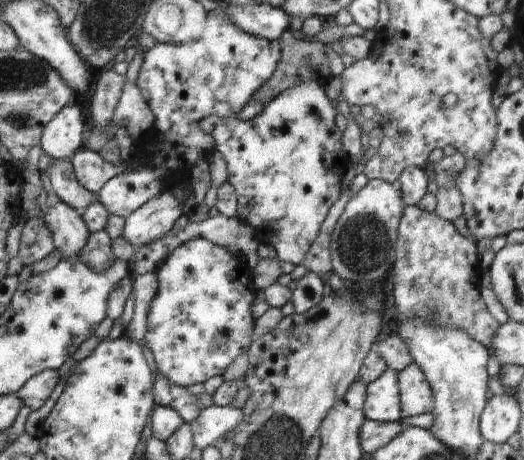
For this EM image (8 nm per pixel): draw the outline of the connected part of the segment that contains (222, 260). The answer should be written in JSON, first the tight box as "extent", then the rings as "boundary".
{"extent":[144,238,256,387],"boundary":[[[204,238],[191,239],[184,242],[179,248],[176,248],[163,262],[163,264],[156,270],[156,277],[158,282],[158,289],[156,297],[153,298],[149,304],[147,311],[147,326],[144,336],[146,342],[146,351],[152,361],[154,370],[165,377],[167,381],[180,387],[191,386],[197,382],[205,382],[210,378],[224,374],[226,368],[237,358],[237,356],[247,352],[250,344],[253,341],[252,332],[254,325],[254,318],[251,315],[251,304],[256,297],[256,288],[253,283],[253,269],[249,268],[251,263],[247,262],[241,255],[232,253],[226,248],[213,244]]]}

